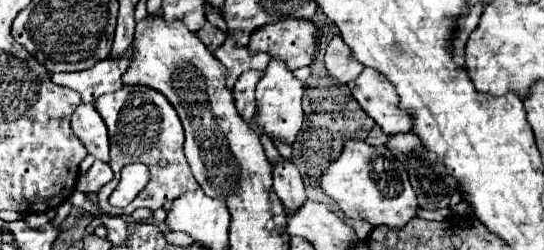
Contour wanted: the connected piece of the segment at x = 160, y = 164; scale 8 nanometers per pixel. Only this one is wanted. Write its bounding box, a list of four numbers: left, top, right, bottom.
[94,86,200,216]

